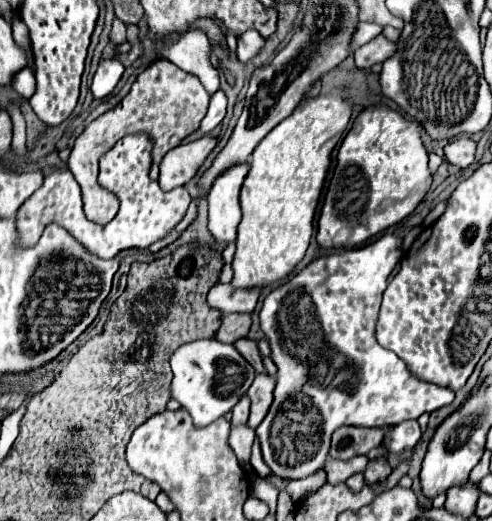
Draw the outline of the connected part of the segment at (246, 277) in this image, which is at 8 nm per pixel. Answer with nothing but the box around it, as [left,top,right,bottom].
[232,92,352,288]

